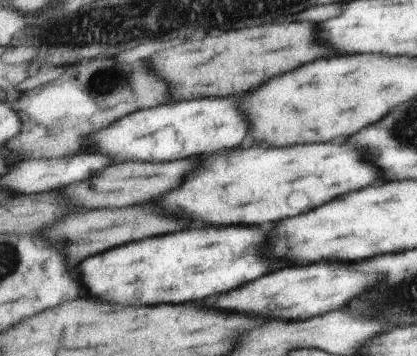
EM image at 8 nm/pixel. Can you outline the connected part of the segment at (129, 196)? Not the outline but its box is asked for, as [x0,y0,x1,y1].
[59,160,193,210]

